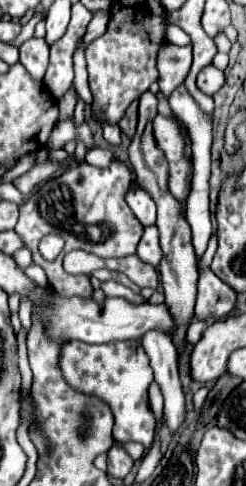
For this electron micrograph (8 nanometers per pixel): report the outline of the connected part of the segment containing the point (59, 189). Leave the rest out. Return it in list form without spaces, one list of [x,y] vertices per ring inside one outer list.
[[[112,160],[108,168],[96,168],[86,162],[76,164],[74,168],[64,170],[60,176],[44,182],[40,190],[36,190],[24,206],[20,206],[20,218],[16,224],[16,232],[22,236],[26,248],[32,250],[34,264],[42,266],[48,284],[62,296],[92,296],[92,286],[88,276],[70,276],[62,268],[62,258],[48,262],[38,252],[38,242],[46,234],[60,234],[66,240],[64,252],[72,250],[88,250],[100,258],[122,258],[136,252],[136,246],[142,236],[142,224],[134,220],[134,212],[130,212],[124,196],[130,188],[130,168]]]

